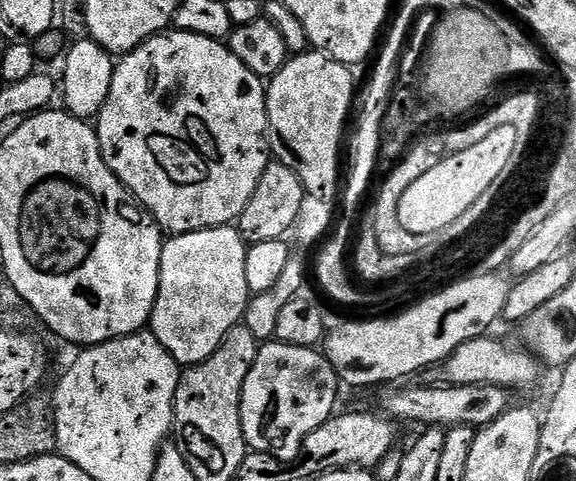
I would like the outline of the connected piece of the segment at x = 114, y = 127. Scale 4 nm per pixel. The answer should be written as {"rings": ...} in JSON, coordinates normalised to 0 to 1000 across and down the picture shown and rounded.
{"rings":[[[306,60],[269,71],[250,91],[238,96],[226,112],[214,112],[203,123],[188,208],[167,247],[174,316],[188,349],[229,405],[231,418],[266,453],[290,489],[325,486],[411,464],[431,416],[438,416],[438,399],[444,399],[444,383],[451,383],[451,366],[458,366],[458,349],[465,349],[465,341],[472,335],[469,289],[464,277],[467,249],[462,239],[462,183],[464,173],[444,160],[431,141],[424,141],[424,133],[410,125],[398,94],[387,91],[377,79],[340,75],[333,67]]]}

